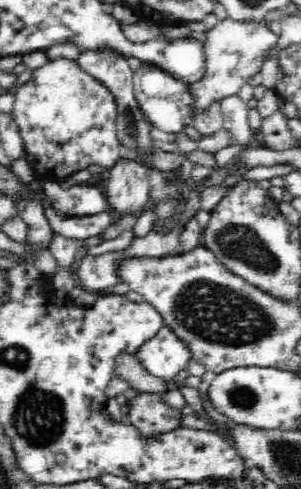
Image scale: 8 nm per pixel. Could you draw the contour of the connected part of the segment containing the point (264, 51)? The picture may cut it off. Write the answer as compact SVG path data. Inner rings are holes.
M226 18L220 20L206 32L206 40L203 43L206 75L202 81L194 83L194 85L190 84L198 108L204 110L213 101L236 95L240 88L249 83L252 76L261 71L265 59L270 55L272 49L278 47L278 43L279 36L275 24L266 24L264 19L241 21Z

